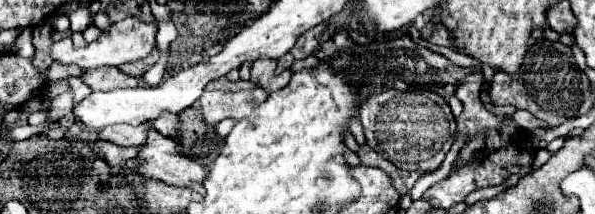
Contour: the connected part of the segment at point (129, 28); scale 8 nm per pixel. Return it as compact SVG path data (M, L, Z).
M125 18L121 22L111 22L109 28L103 30L101 36L95 42L87 44L85 48L75 48L71 38L53 42L51 58L63 64L77 64L81 70L91 70L99 66L121 66L127 62L137 62L137 60L147 58L155 46L155 36L157 36L155 22L141 22L139 18Z

